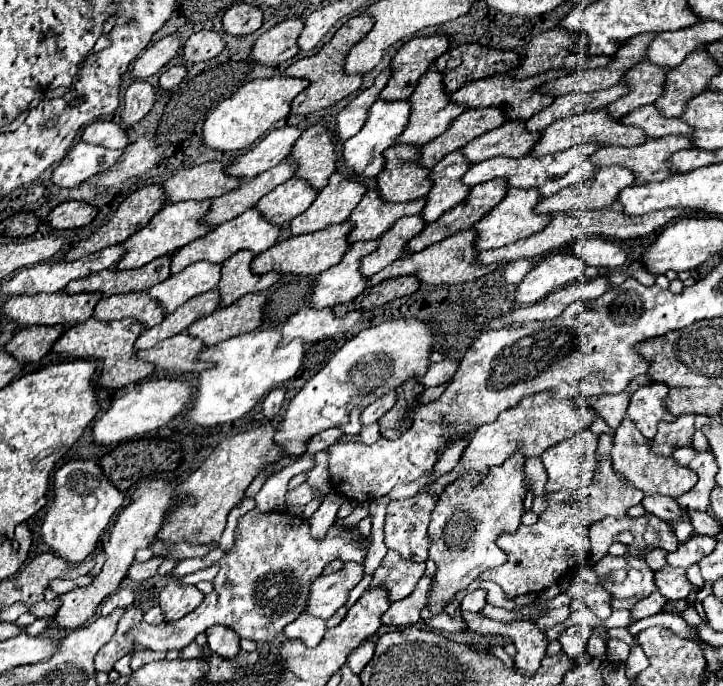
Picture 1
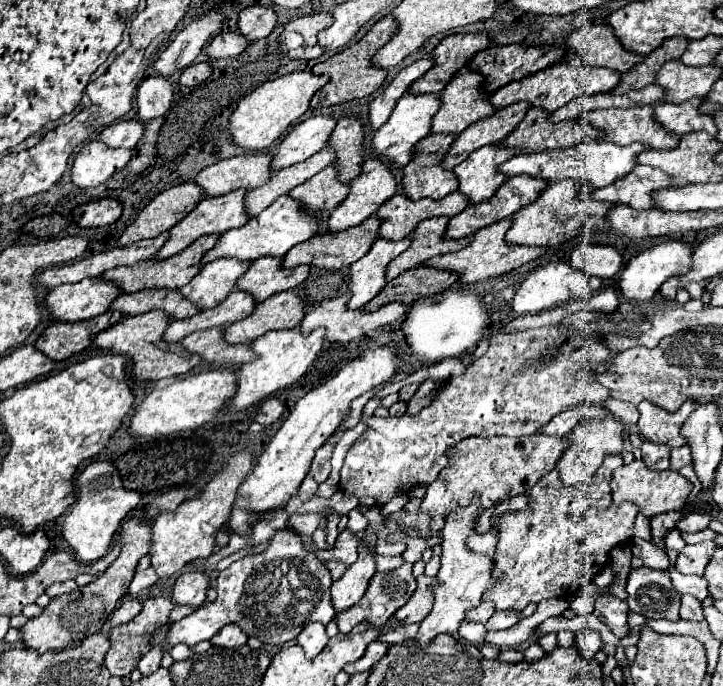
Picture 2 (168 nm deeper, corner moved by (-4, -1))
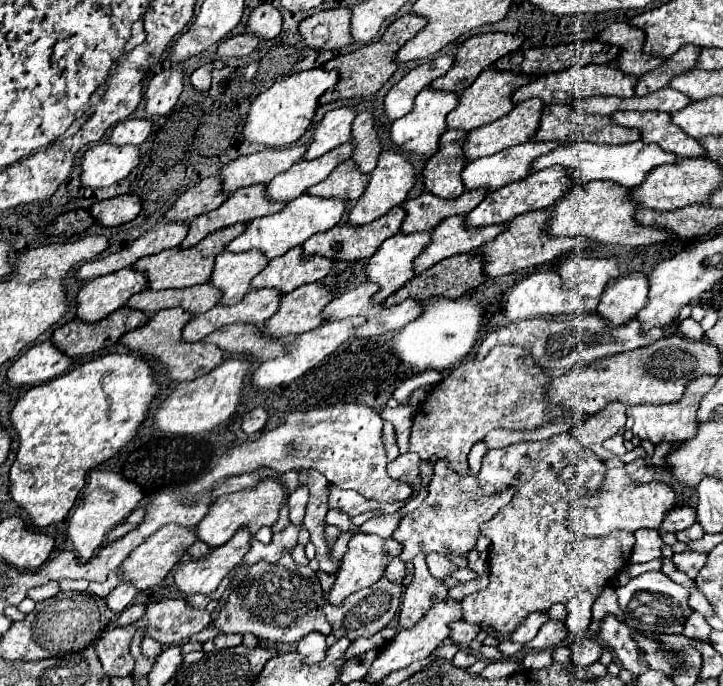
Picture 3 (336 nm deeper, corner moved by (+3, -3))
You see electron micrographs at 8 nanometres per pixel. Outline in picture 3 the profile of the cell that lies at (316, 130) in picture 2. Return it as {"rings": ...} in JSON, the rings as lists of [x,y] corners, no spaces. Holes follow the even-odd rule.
{"rings":[[[340,107],[324,115],[322,123],[316,127],[316,133],[312,135],[312,141],[308,145],[308,151],[304,159],[314,159],[324,153],[328,153],[334,147],[340,147],[348,141],[352,141],[352,121],[356,119],[358,111],[354,107]]]}

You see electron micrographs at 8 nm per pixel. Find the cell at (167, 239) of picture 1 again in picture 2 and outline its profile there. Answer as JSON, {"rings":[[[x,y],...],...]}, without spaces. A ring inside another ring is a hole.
{"rings":[[[237,189],[237,191],[221,195],[221,197],[203,197],[187,217],[183,217],[177,225],[173,225],[169,229],[169,239],[157,251],[155,261],[161,261],[161,259],[167,259],[167,257],[173,257],[173,255],[181,253],[187,245],[191,245],[195,239],[199,239],[203,235],[221,235],[221,233],[225,233],[229,229],[245,225],[249,221],[249,217],[247,217],[245,207],[243,207],[243,197],[245,197],[243,189]]]}

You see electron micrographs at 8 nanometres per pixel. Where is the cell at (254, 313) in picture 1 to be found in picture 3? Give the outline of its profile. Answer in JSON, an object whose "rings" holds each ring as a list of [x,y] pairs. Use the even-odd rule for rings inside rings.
{"rings":[[[322,283],[302,285],[292,293],[286,293],[286,299],[282,299],[278,315],[274,315],[274,319],[268,319],[262,327],[264,335],[278,339],[300,335],[320,327],[326,321],[322,311],[334,297],[336,293]]]}

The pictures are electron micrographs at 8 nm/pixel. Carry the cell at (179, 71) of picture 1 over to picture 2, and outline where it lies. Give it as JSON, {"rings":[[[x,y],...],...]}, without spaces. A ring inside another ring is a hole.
{"rings":[[[193,63],[193,65],[189,65],[183,71],[183,75],[179,79],[179,85],[183,85],[183,87],[195,87],[195,85],[203,83],[205,79],[209,79],[209,75],[211,75],[209,63]]]}

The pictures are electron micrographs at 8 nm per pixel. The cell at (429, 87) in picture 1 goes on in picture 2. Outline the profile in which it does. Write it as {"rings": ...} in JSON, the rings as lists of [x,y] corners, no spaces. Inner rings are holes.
{"rings":[[[457,73],[439,93],[441,107],[433,117],[431,133],[459,135],[471,123],[489,117],[495,107],[489,103],[489,95],[481,91],[483,77],[479,73]]]}

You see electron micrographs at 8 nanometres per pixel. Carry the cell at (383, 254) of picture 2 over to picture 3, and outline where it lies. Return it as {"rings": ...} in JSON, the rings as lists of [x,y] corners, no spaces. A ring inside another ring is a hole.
{"rings":[[[430,231],[412,235],[394,235],[382,243],[382,247],[370,257],[366,273],[368,279],[382,289],[374,295],[374,303],[386,301],[392,293],[404,287],[414,273],[414,259],[428,247]]]}

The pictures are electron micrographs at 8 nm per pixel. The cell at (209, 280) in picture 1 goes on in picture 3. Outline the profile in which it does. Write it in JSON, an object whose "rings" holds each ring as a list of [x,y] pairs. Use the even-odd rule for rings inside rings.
{"rings":[[[224,251],[218,255],[214,273],[210,283],[222,289],[222,299],[220,305],[234,305],[242,301],[242,297],[250,291],[250,281],[268,265],[268,257],[258,251],[242,251],[242,253],[232,253]]]}

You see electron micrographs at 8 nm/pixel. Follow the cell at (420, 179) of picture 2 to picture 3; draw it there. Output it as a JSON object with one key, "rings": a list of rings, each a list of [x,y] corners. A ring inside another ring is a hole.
{"rings":[[[462,129],[446,131],[446,135],[442,135],[438,153],[426,163],[426,169],[424,169],[426,191],[442,199],[454,199],[464,193],[464,183],[460,173],[468,163],[462,153],[466,135],[468,131],[462,131]],[[446,191],[456,191],[456,193],[446,193]]]}

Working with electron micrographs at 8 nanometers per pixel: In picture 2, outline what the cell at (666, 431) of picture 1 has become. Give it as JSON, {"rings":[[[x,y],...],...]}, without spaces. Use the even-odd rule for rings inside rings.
{"rings":[[[643,439],[643,445],[641,445],[641,453],[643,453],[643,461],[649,469],[653,471],[663,471],[669,467],[669,453],[671,453],[671,447],[669,445],[657,445],[657,447],[647,447],[647,441]]]}

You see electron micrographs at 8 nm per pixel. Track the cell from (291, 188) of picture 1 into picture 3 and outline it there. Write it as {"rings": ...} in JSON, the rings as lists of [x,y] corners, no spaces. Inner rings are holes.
{"rings":[[[348,159],[342,165],[338,165],[328,175],[328,179],[310,187],[306,193],[316,197],[338,197],[354,203],[360,199],[360,193],[366,191],[368,181],[370,177],[358,171],[358,165],[354,163],[354,159]]]}

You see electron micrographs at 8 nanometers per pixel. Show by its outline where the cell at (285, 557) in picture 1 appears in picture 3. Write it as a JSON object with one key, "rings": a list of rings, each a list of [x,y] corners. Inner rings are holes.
{"rings":[[[284,553],[274,565],[260,561],[248,567],[246,579],[242,579],[234,591],[212,623],[212,627],[222,629],[224,633],[252,633],[266,643],[296,643],[312,631],[322,635],[330,635],[332,631],[332,625],[322,611],[326,601],[316,573],[310,567],[296,565],[290,553]]]}

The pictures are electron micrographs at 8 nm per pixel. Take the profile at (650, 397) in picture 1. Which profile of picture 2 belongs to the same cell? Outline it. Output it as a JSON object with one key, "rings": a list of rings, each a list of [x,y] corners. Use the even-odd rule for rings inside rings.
{"rings":[[[641,401],[637,405],[639,409],[639,431],[641,435],[651,441],[651,443],[667,443],[669,447],[681,447],[685,445],[685,439],[681,437],[679,429],[685,423],[685,419],[691,415],[691,411],[695,411],[697,403],[687,401],[685,405],[681,405],[679,411],[669,413],[665,409],[657,409],[657,405],[649,403],[649,401]]]}

